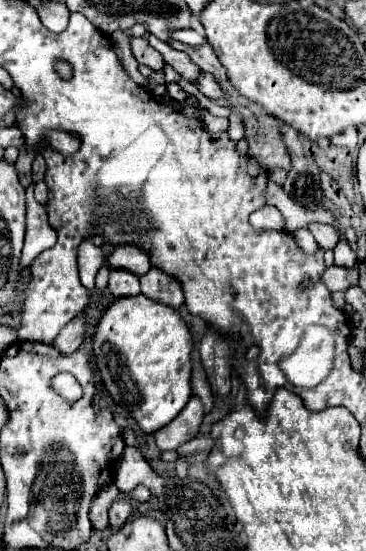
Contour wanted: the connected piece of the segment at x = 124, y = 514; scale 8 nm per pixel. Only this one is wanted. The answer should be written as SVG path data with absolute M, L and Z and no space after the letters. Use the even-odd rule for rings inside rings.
M119 493L117 499L113 501L111 509L109 509L109 523L113 527L121 527L131 515L131 501L127 493Z

